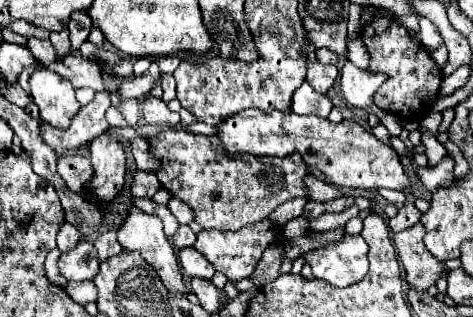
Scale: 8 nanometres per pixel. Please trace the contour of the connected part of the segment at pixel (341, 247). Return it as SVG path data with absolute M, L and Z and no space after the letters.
M346 234L343 241L305 253L313 275L335 287L351 285L367 273L367 243L361 235Z

